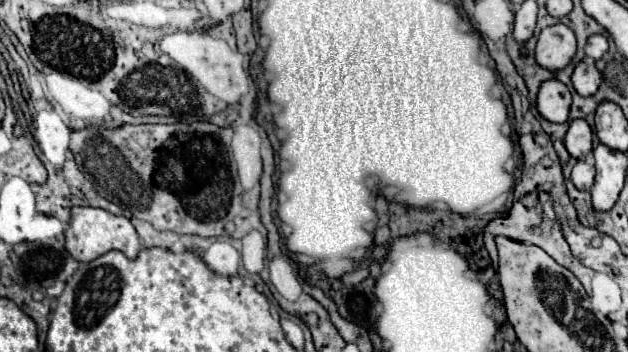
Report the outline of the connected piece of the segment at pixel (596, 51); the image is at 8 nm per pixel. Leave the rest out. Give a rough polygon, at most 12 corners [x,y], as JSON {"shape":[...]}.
{"shape":[[591,36],[585,46],[589,60],[607,52],[605,36]]}

